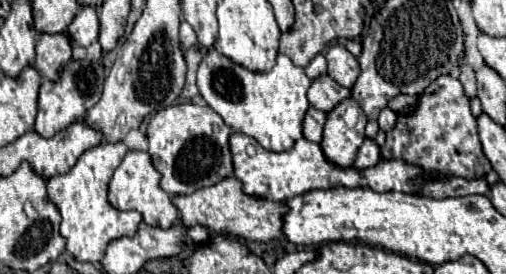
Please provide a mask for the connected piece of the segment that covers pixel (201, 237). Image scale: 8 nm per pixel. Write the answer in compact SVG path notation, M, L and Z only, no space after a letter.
M195 225L187 229L187 235L195 241L195 243L205 243L209 239L209 231L203 225Z

